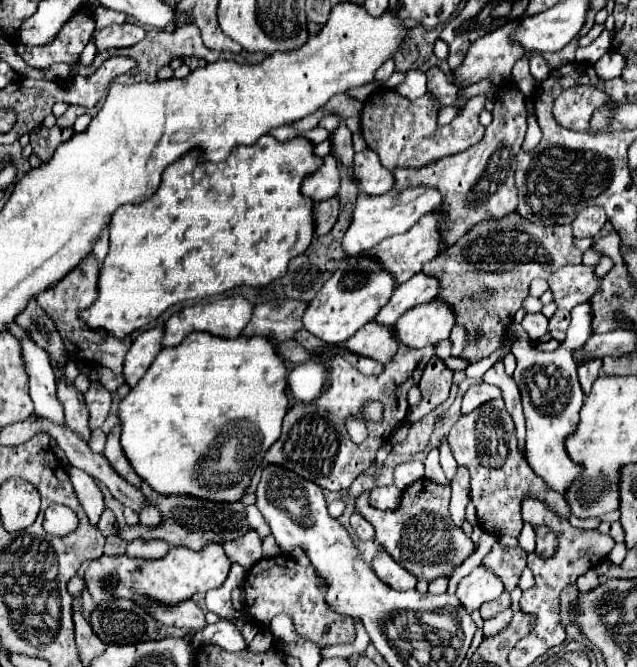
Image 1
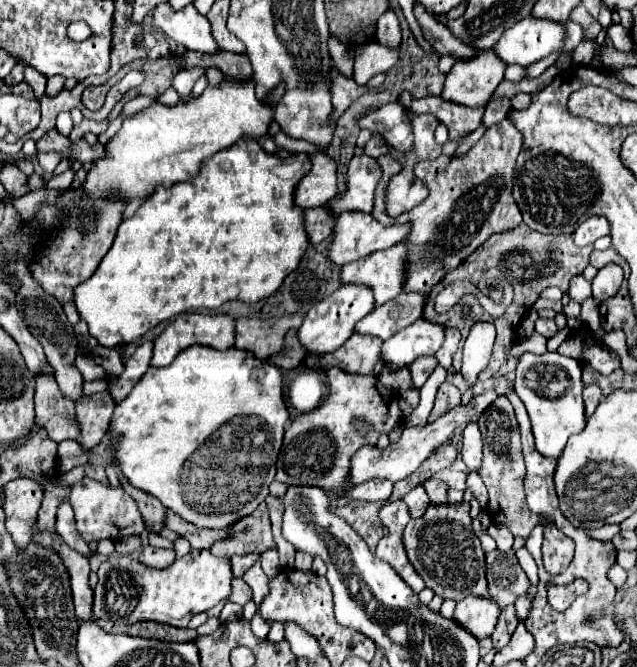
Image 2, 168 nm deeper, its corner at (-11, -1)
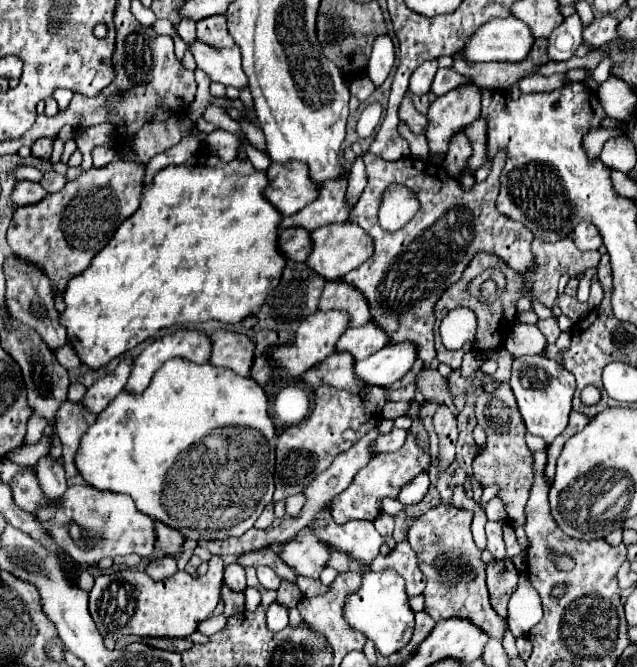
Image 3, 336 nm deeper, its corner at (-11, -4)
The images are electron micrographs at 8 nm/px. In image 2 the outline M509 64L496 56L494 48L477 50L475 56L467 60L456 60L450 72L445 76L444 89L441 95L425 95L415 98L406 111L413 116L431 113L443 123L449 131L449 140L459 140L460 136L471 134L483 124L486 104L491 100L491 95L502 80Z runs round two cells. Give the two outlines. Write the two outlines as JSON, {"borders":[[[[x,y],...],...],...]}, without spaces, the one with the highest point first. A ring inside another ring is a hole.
{"borders":[[[[494,48],[477,50],[475,56],[467,60],[456,60],[450,72],[445,76],[441,97],[468,108],[480,108],[491,100],[491,95],[502,80],[509,64],[496,56]]],[[[425,95],[415,98],[406,111],[413,116],[423,113],[431,113],[437,117],[439,123],[443,123],[449,131],[449,140],[459,140],[460,136],[471,134],[483,124],[486,106],[480,108],[468,108],[466,105],[452,103],[441,95]]]]}

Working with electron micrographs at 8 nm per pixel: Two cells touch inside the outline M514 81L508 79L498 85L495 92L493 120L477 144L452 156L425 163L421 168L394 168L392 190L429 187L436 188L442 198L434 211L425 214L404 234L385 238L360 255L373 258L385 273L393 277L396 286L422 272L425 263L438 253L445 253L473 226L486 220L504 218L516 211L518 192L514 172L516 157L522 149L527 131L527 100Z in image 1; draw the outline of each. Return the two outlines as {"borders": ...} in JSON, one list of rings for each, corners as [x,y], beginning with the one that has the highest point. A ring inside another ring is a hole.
{"borders":[[[[508,79],[498,85],[495,92],[493,120],[477,144],[452,156],[425,163],[421,168],[394,168],[392,190],[429,187],[436,188],[442,198],[434,211],[444,216],[440,225],[440,253],[453,247],[473,226],[486,220],[504,218],[516,211],[518,192],[514,172],[516,157],[522,149],[527,131],[527,100],[514,81]]],[[[438,211],[429,212],[404,234],[385,238],[377,246],[364,250],[360,255],[373,258],[380,264],[381,269],[385,270],[385,273],[389,273],[393,277],[396,286],[401,285],[416,276],[417,273],[422,272],[423,265],[438,256],[441,238],[440,225],[443,220],[444,216]]]]}

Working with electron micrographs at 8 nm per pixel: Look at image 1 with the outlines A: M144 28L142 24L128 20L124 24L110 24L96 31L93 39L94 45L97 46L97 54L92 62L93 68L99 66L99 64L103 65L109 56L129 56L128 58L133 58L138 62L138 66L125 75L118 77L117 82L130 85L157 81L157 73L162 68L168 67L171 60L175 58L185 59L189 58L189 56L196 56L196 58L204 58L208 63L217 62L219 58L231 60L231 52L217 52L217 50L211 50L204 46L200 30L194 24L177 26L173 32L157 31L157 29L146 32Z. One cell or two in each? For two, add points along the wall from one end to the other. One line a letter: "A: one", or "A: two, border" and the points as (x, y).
A: two, border (146, 32), (144, 37), (133, 45), (111, 48), (97, 53)

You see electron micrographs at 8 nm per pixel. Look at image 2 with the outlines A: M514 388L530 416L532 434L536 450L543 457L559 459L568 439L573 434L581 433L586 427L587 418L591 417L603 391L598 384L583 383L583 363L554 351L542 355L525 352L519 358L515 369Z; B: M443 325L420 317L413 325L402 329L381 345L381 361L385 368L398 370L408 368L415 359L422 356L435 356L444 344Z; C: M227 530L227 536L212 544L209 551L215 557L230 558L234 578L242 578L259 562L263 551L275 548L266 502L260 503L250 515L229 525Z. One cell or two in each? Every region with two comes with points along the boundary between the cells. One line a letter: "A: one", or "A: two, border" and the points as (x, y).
A: two, border (585, 384), (582, 390), (582, 398), (586, 418)
B: one
C: two, border (259, 554), (251, 551), (243, 555), (233, 555), (230, 558)

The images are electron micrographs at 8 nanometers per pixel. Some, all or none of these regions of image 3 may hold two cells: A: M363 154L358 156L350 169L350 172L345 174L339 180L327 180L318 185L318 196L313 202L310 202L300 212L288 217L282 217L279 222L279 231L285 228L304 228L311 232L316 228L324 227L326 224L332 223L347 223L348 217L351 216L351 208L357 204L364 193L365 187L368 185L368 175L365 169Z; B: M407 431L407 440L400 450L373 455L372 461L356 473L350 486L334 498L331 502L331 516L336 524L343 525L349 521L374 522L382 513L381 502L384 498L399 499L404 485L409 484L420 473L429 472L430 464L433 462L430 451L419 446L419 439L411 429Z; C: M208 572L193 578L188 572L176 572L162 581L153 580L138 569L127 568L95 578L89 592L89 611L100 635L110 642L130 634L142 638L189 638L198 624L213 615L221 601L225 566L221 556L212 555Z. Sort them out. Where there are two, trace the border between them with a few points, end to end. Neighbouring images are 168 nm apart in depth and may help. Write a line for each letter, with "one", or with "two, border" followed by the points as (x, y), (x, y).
A: two, border (347, 173), (348, 185), (343, 198), (350, 208)
B: one
C: one

